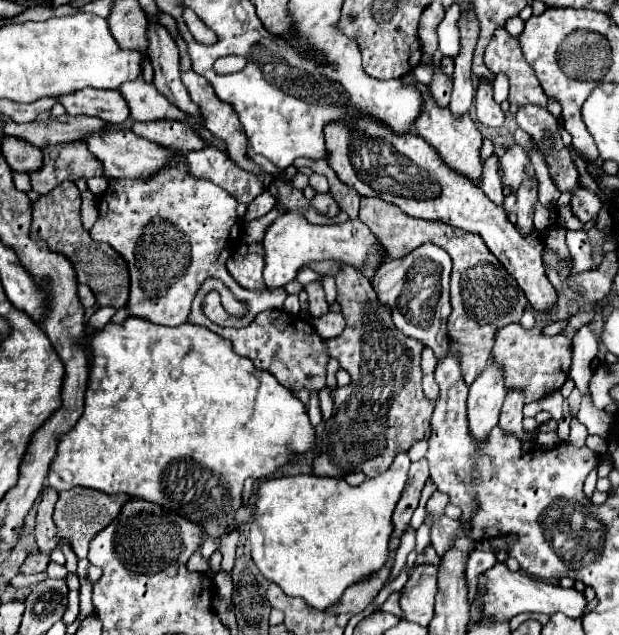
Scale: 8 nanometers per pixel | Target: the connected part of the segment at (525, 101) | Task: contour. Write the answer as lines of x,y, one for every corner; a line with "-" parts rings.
497,29
491,43
487,45
485,65
491,71
509,77
511,89
507,101
511,105
537,105
547,109
547,97
533,69
529,67
529,63
525,63
525,55
521,55
519,39
511,37
505,29

